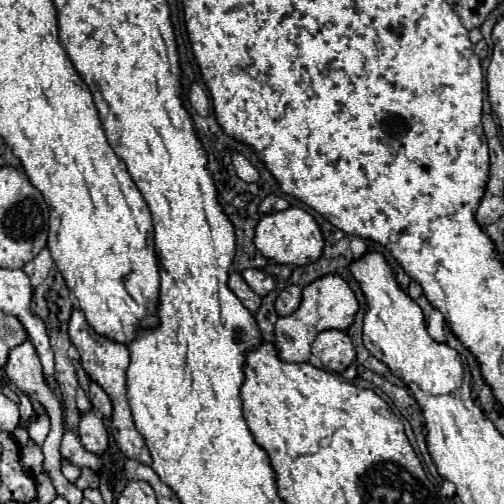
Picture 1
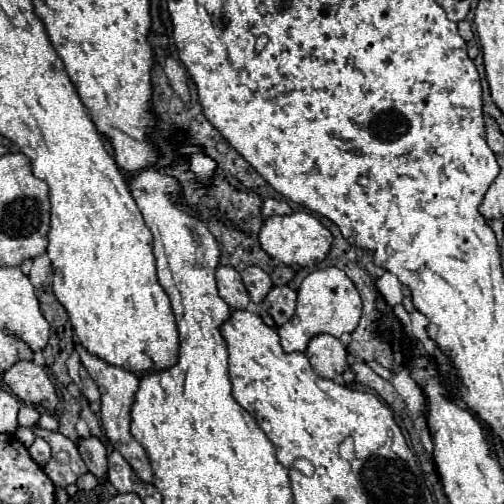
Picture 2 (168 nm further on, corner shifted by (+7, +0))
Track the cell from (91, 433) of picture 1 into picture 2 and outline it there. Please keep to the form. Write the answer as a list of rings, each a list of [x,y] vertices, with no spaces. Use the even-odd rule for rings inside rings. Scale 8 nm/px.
[[[97,437],[81,439],[79,441],[79,453],[81,453],[87,469],[97,479],[107,479],[107,451]]]

